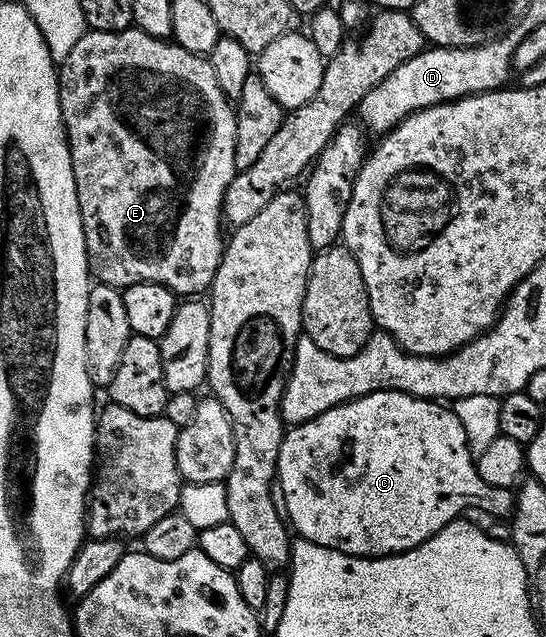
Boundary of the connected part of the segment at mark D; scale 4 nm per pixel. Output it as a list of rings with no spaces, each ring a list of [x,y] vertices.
[[[516,29],[509,30],[499,39],[489,39],[487,43],[476,43],[472,47],[437,47],[429,46],[419,51],[410,61],[402,61],[398,69],[387,75],[385,79],[378,81],[360,102],[358,108],[359,122],[369,132],[380,131],[387,133],[396,127],[401,119],[411,115],[413,111],[420,111],[424,107],[432,107],[436,103],[451,103],[454,99],[462,99],[466,95],[480,95],[483,91],[499,91],[505,86],[508,74],[513,74],[512,54],[520,40],[521,32]]]

